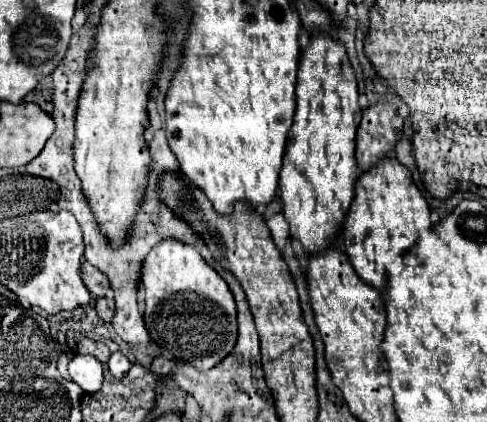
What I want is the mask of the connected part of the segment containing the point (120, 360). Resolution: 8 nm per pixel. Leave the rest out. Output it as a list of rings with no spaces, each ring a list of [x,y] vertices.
[[[114,352],[114,354],[110,356],[110,360],[108,360],[108,370],[110,370],[110,374],[112,374],[114,378],[122,378],[122,376],[130,370],[130,366],[132,366],[132,362],[130,362],[128,356],[122,354],[122,352]]]

